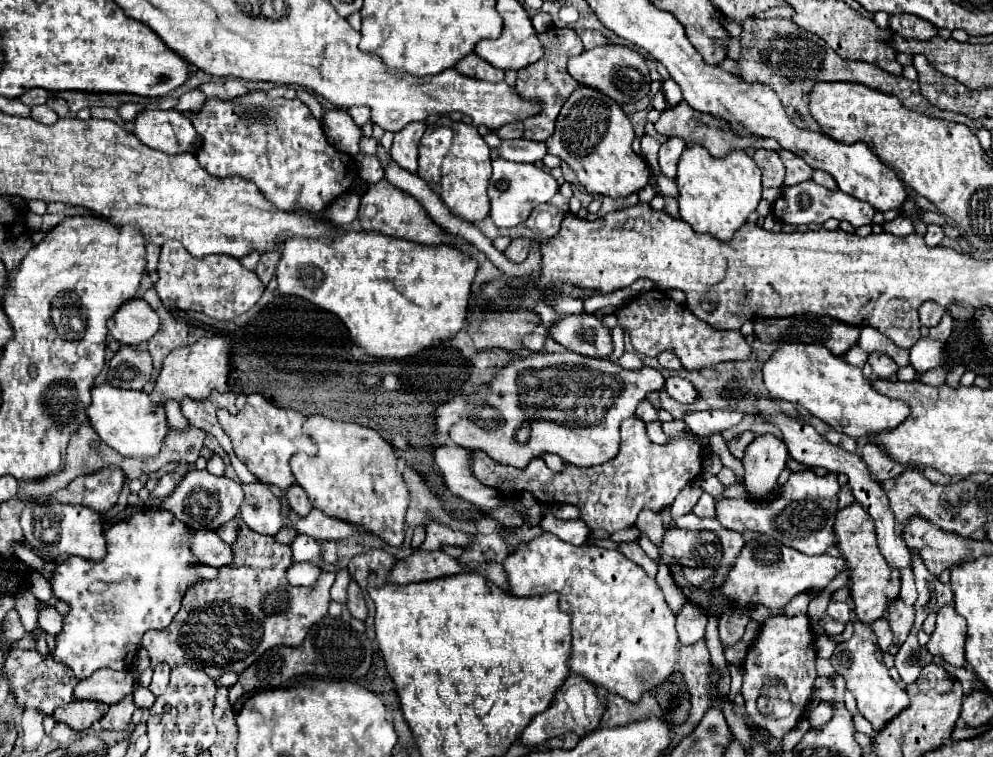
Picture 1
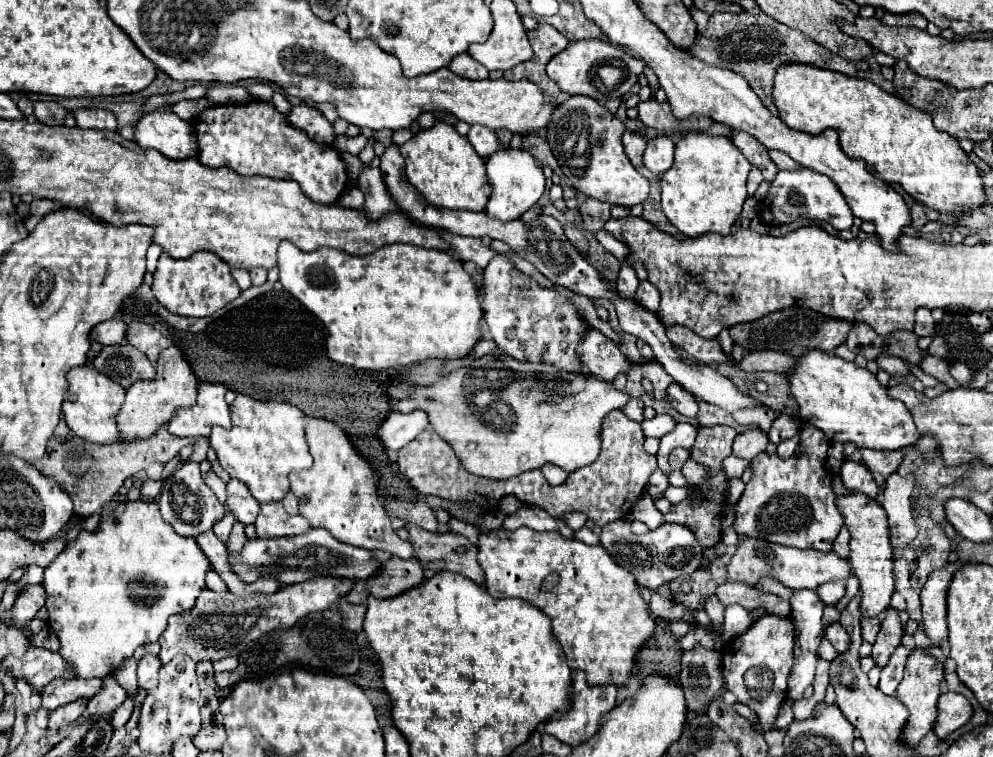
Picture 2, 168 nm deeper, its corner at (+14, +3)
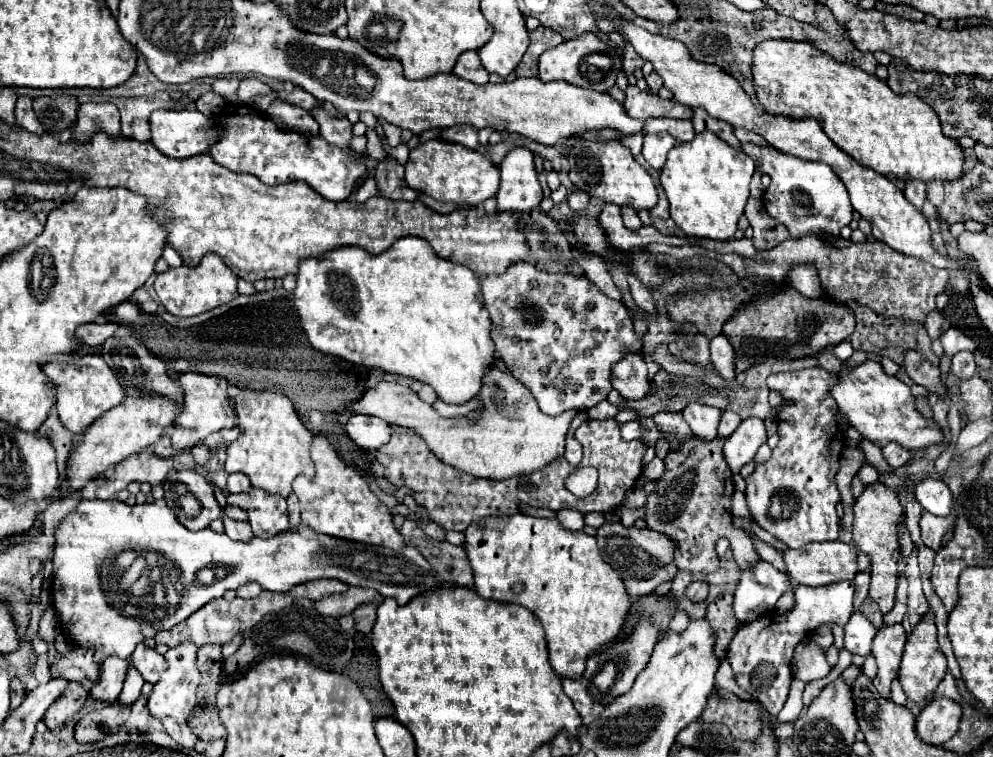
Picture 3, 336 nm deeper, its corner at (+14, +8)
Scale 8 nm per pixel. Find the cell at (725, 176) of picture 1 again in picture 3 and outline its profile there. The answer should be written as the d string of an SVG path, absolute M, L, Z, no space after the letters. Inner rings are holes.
M696 134L692 142L676 144L668 152L668 160L660 172L672 220L688 236L730 240L738 228L738 218L744 214L754 170L752 158L720 142L716 134Z

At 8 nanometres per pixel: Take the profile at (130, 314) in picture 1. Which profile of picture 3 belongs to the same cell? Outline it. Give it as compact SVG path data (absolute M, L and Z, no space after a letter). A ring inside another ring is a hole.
M82 324L76 330L76 338L80 340L80 344L100 346L104 340L114 336L116 328L116 324Z

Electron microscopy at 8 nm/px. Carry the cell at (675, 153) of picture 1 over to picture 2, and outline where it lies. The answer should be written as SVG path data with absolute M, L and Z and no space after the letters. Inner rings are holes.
M654 137L648 139L644 151L644 165L654 175L662 175L672 167L674 161L674 139L670 137Z

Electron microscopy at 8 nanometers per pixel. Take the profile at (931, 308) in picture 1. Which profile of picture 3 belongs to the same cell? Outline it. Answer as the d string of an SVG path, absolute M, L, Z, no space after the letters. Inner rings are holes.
M932 310L924 320L924 328L928 330L930 338L934 340L934 338L940 338L950 328L950 322L938 310Z

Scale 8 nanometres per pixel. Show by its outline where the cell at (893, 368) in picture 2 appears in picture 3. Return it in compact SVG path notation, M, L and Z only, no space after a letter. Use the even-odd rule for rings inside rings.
M910 350L904 356L904 370L916 384L926 386L928 392L938 394L938 398L946 396L946 386L942 386L942 380L940 380L940 376L942 376L940 368L932 366L928 360L924 360L920 352Z

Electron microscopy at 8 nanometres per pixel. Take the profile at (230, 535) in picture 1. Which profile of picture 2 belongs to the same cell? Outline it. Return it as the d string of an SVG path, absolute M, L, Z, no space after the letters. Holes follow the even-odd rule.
M226 513L218 523L216 523L216 527L212 527L212 531L214 531L214 535L220 539L220 541L228 541L228 535L230 535L230 529L232 529L232 525L234 525L234 515L232 513Z

